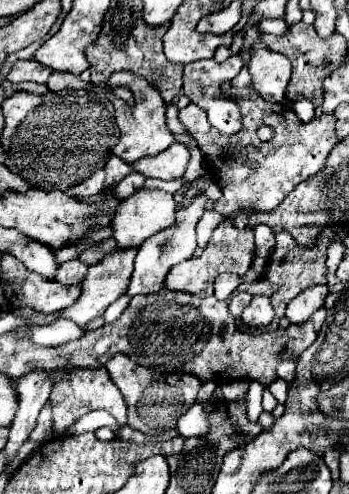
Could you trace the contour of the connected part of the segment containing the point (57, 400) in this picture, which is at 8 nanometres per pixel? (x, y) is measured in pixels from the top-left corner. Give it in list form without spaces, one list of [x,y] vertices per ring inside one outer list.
[[[99,367],[97,369],[76,368],[73,371],[59,373],[59,379],[53,385],[49,403],[53,407],[55,433],[65,433],[65,413],[67,415],[73,413],[75,419],[77,419],[85,411],[105,409],[105,411],[109,411],[117,419],[119,425],[125,425],[125,421],[127,421],[127,407],[125,407],[123,395],[121,395],[121,391],[117,391],[117,387],[113,385],[113,381],[109,379],[109,373],[107,373],[105,367]]]

